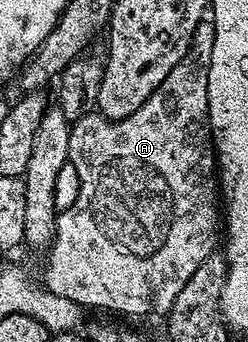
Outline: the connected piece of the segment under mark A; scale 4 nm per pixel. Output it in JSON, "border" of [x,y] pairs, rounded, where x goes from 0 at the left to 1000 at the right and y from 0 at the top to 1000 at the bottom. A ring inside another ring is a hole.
{"border":[[[815,58],[798,73],[778,126],[746,170],[726,178],[641,243],[641,254],[544,325],[544,336],[512,336],[512,348],[452,354],[411,330],[371,327],[335,336],[278,368],[278,477],[302,482],[319,512],[319,564],[302,594],[270,614],[234,620],[230,690],[194,719],[198,766],[181,775],[173,830],[222,863],[254,863],[254,874],[286,874],[335,898],[375,904],[444,904],[456,915],[524,915],[536,927],[585,927],[597,915],[677,918],[690,886],[706,886],[706,863],[738,851],[738,827],[786,804],[802,769],[867,737],[883,716],[883,684],[899,670],[899,599],[883,585],[883,497],[875,488],[875,439],[859,433],[859,377],[843,368],[843,304],[835,301],[835,208],[851,184],[851,137],[867,126],[867,79],[855,58]]]}

